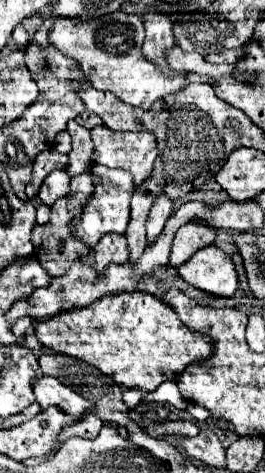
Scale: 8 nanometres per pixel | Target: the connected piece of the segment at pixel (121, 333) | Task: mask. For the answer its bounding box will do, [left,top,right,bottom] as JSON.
[35,291,213,391]

